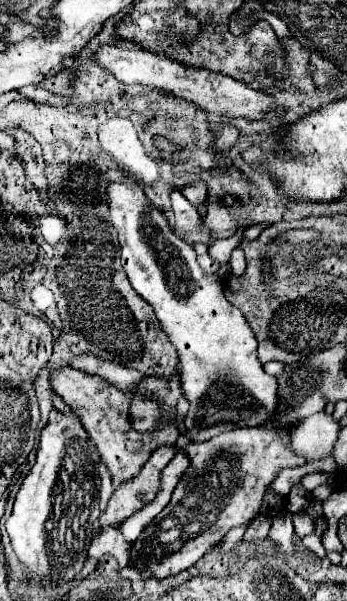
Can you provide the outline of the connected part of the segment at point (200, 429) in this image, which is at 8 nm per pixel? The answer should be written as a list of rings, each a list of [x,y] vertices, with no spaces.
[[[128,180],[110,182],[108,210],[110,224],[114,226],[120,246],[122,246],[122,266],[128,274],[132,288],[154,308],[156,318],[162,324],[162,330],[168,334],[170,342],[178,350],[180,358],[180,374],[182,374],[182,390],[190,400],[190,410],[186,414],[188,438],[204,442],[222,432],[244,428],[244,426],[262,426],[270,418],[276,416],[278,410],[278,382],[274,376],[266,374],[258,356],[256,356],[256,338],[252,328],[248,326],[244,314],[234,308],[222,294],[220,276],[206,274],[198,260],[196,252],[190,244],[182,242],[174,230],[170,228],[164,214],[150,202],[146,194],[146,186],[134,180],[136,186],[130,186]]]

